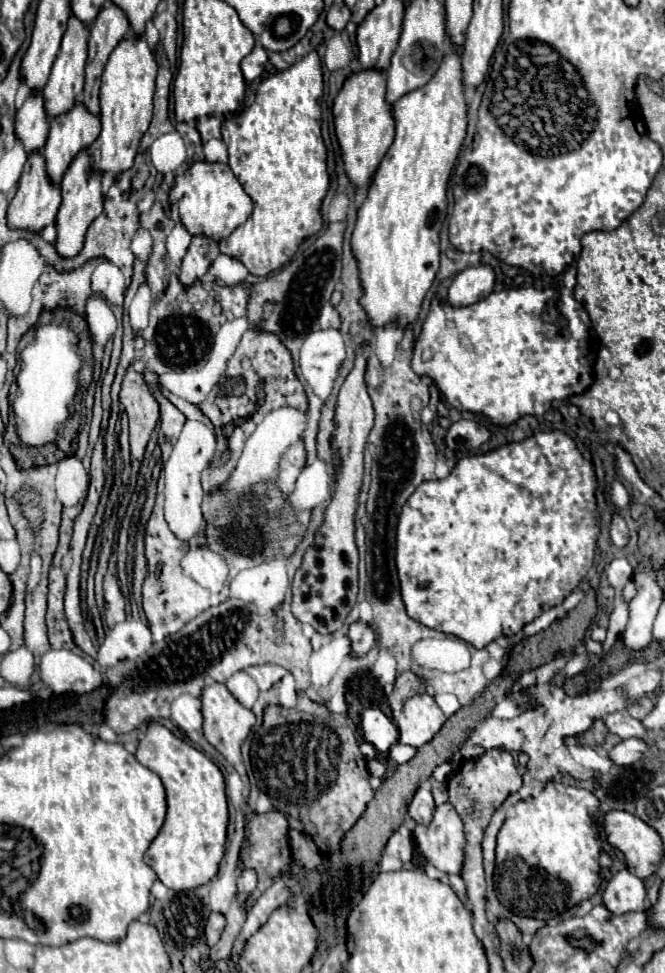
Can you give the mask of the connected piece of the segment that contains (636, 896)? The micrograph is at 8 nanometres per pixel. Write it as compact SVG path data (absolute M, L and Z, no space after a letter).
M622 869L614 873L614 877L608 881L602 899L604 905L616 915L624 915L630 911L644 911L646 899L644 881L632 875L628 869Z

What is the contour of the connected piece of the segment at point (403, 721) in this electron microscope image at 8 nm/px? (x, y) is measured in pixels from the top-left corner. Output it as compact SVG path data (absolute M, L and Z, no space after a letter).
M428 693L414 695L412 699L408 699L404 703L402 715L396 721L398 731L400 731L398 741L418 749L440 731L444 721L446 721L446 717L440 711L440 707L436 705L434 697L430 697Z

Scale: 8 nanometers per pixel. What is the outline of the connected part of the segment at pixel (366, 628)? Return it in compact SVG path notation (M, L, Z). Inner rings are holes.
M356 621L348 629L348 639L352 643L352 655L354 657L364 657L374 647L376 633L370 625L364 625L364 623Z

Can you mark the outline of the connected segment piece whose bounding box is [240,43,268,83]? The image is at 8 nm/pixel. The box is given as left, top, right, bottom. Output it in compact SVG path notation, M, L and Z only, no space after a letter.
M256 43L256 47L252 49L252 53L250 55L246 55L244 59L242 59L242 73L244 73L244 79L250 83L250 81L254 81L256 77L260 77L262 75L262 71L264 71L264 63L268 61L268 53L266 53L266 49L260 45L260 43Z

